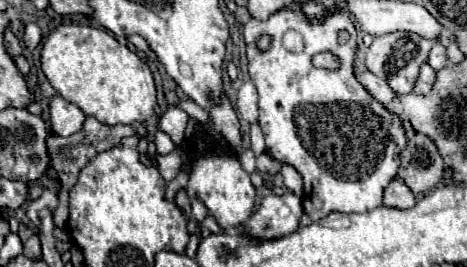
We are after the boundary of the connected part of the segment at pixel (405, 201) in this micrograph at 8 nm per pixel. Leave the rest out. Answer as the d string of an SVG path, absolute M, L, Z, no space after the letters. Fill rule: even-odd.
M394 179L384 191L384 205L398 207L398 209L410 209L416 205L416 195L408 189L408 185L404 185L404 181Z

